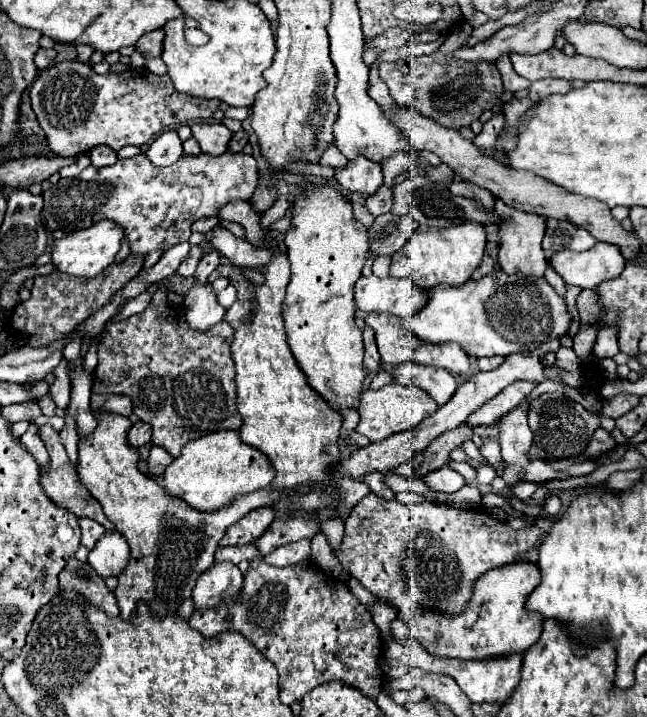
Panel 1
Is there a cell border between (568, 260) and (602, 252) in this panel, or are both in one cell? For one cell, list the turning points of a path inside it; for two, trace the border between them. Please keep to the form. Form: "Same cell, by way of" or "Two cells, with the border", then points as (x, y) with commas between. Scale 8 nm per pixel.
Same cell, by way of (585, 257)

